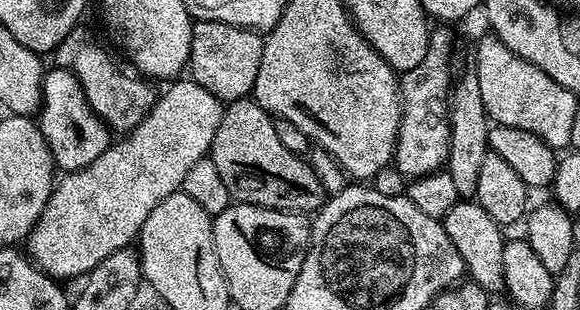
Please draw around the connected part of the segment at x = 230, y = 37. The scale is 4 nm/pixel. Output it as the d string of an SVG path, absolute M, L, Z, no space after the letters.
M195 20L189 76L222 102L250 97L255 90L257 70L261 70L264 37L250 28L238 28L225 22Z

